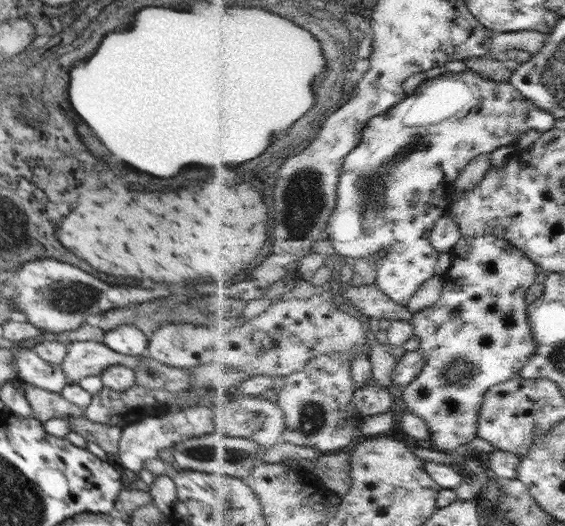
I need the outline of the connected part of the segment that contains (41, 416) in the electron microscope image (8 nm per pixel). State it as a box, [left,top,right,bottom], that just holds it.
[23,384,85,423]

